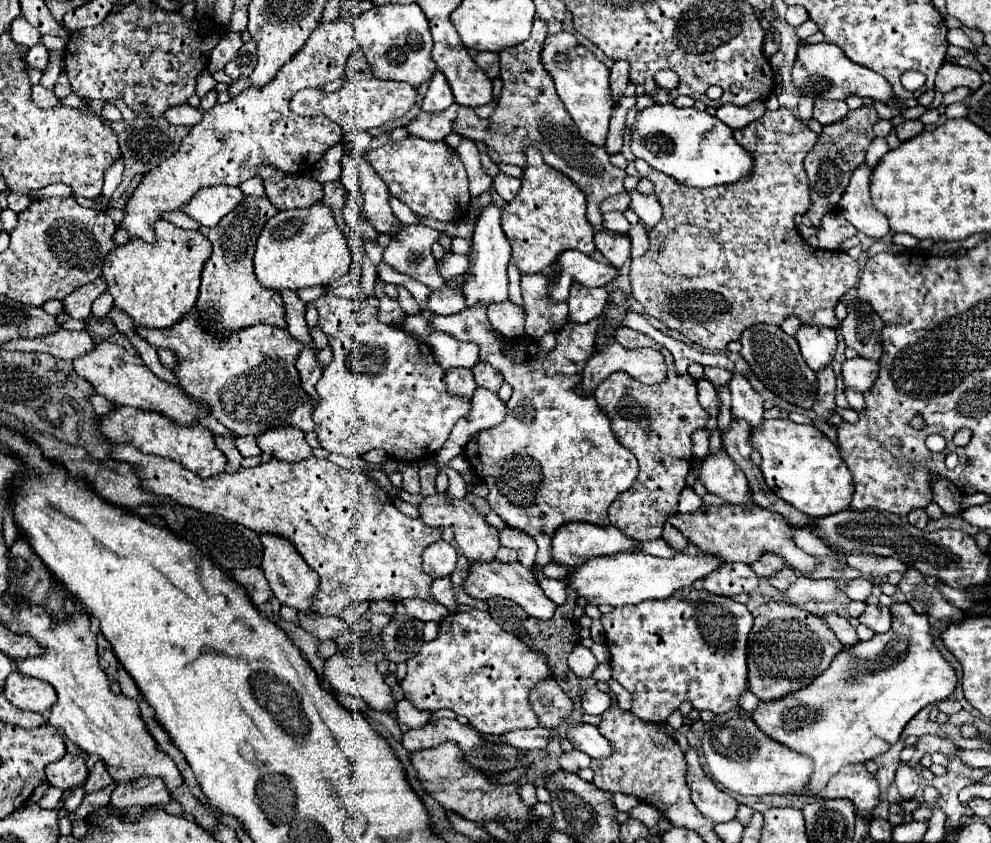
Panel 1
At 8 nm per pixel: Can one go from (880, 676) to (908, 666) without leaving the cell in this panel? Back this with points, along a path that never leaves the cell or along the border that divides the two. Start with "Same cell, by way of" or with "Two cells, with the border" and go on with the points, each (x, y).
Same cell, by way of (896, 681)

